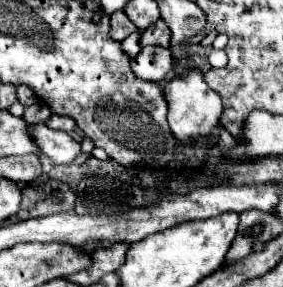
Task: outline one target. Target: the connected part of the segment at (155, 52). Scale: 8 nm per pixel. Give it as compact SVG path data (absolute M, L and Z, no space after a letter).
M143 47L139 55L131 61L131 71L143 81L159 83L171 71L171 53L161 47Z

